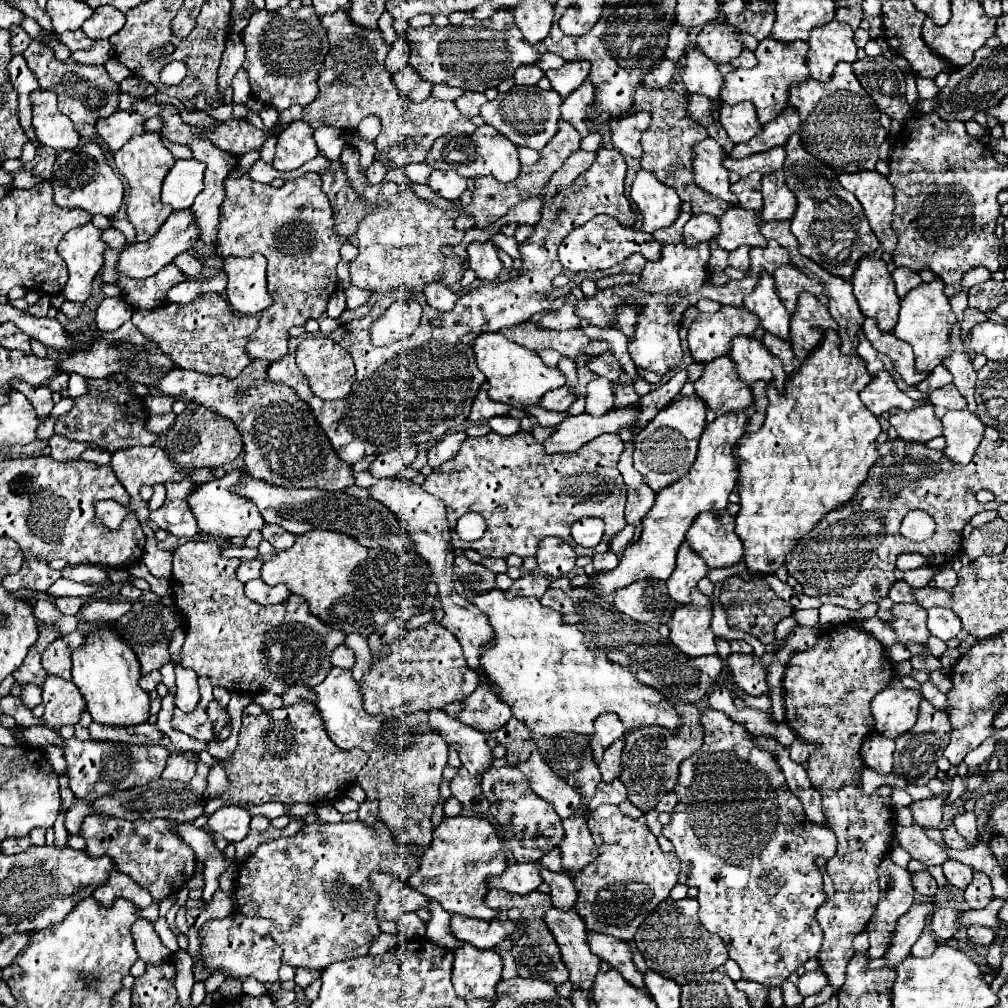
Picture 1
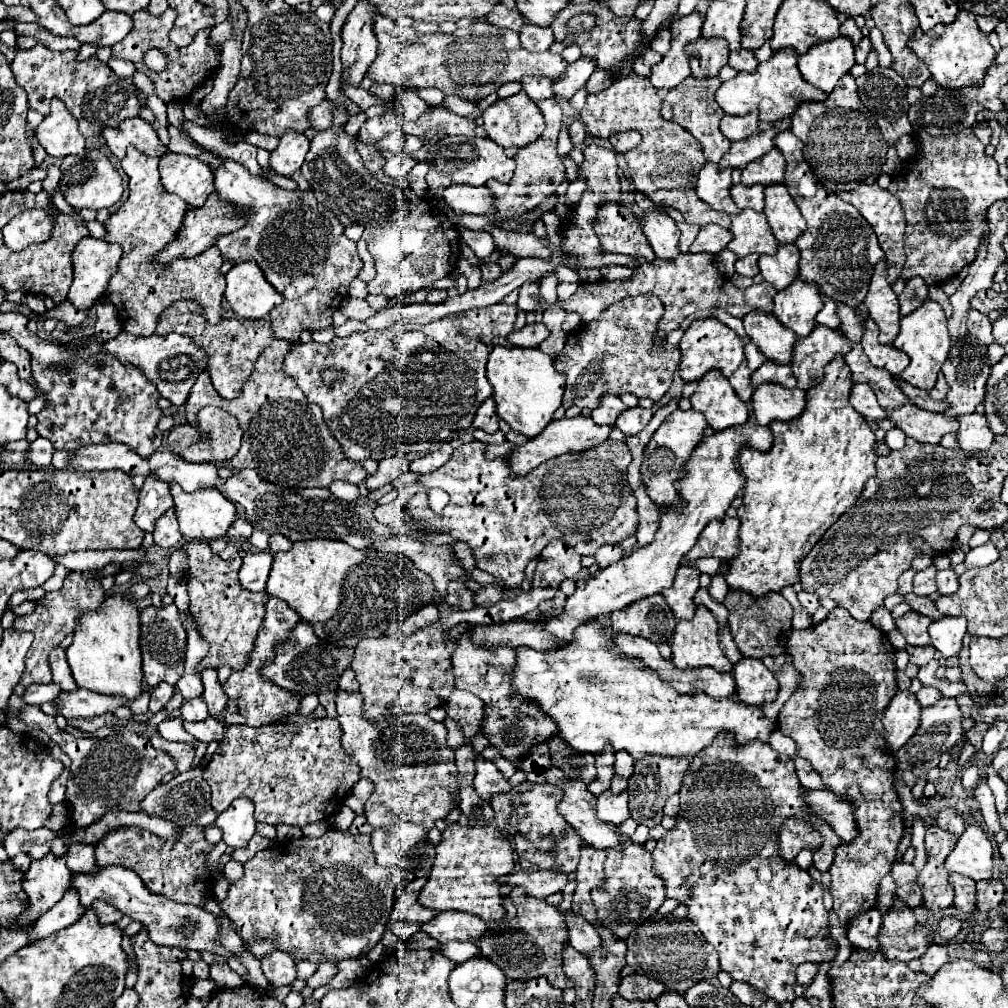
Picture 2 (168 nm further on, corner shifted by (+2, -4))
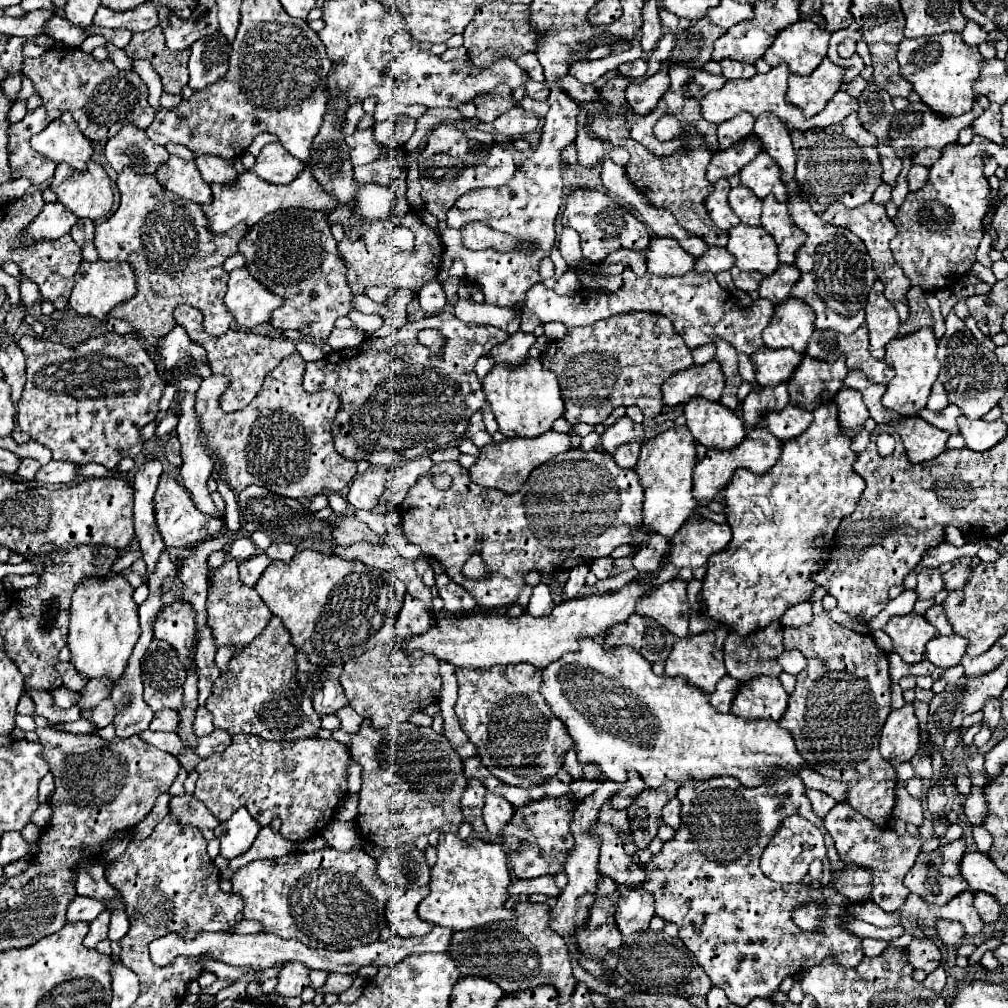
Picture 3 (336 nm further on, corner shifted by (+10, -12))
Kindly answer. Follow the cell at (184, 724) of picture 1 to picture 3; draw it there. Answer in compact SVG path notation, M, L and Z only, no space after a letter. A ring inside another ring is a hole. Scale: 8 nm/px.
M215 729L215 731L211 731L211 735L205 735L205 737L199 737L197 739L195 753L201 759L205 759L205 757L209 757L209 755L225 749L229 743L231 743L231 735L225 733L223 729Z

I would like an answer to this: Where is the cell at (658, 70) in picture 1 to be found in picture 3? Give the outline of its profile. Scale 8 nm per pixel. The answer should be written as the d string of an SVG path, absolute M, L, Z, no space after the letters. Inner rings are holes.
M635 59L635 61L631 61L631 63L623 63L623 65L619 65L619 73L627 75L627 77L633 77L633 79L637 79L637 77L645 77L647 69L649 69L647 59Z

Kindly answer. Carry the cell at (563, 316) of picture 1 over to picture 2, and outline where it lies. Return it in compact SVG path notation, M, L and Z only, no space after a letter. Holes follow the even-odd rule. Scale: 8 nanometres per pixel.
M543 323L525 325L519 331L507 335L507 341L515 347L539 347L549 337L549 329Z

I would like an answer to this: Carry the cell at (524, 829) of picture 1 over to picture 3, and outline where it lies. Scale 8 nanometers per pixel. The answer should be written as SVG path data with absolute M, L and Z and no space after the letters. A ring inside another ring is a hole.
M563 795L537 799L513 811L509 825L505 825L501 833L501 845L507 847L509 863L517 879L533 879L563 871L565 857L573 851L575 845L575 839L569 831L569 823L573 821L571 809L571 795Z

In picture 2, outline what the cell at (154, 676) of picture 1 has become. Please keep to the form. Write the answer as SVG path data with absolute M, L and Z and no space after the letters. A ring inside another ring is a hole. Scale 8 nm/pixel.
M161 683L157 689L151 689L151 701L149 701L149 711L151 713L157 713L157 711L163 711L167 707L167 703L171 701L175 689L171 685L165 685Z

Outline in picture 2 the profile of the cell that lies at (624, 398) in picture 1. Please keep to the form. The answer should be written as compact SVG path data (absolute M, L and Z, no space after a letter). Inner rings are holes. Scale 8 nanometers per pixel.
M633 407L633 409L627 409L625 413L621 413L621 417L617 419L617 427L623 431L625 437L631 437L631 435L637 435L639 431L643 431L651 417L653 417L651 409Z

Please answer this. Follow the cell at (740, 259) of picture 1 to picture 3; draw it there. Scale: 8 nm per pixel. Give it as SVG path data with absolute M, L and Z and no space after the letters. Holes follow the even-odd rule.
M737 267L731 269L731 275L733 275L733 281L735 281L735 287L743 289L743 291L755 291L759 287L759 281L763 279L761 273L745 273Z

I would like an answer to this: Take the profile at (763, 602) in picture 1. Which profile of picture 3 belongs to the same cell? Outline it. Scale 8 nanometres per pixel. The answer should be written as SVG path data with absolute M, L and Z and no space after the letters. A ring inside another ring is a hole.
M773 621L767 627L757 629L757 631L749 633L749 635L745 635L745 637L729 631L729 635L725 639L725 645L723 645L723 653L725 653L723 661L725 661L727 673L731 677L735 677L737 681L747 681L747 679L757 677L757 675L777 677L783 671L781 665L775 659L775 657L779 657L783 653L783 627L781 627L779 621Z

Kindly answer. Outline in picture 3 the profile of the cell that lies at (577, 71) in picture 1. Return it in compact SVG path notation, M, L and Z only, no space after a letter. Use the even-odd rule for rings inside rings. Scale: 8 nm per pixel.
M625 51L623 53L613 53L613 55L603 57L599 61L577 61L569 67L569 75L573 75L583 85L589 85L589 83L595 83L599 77L603 77L605 73L617 69L617 65L621 65L625 61L627 61Z

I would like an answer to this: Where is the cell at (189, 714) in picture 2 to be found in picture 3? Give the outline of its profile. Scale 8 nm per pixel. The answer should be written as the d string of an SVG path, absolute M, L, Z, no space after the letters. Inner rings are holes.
M197 707L195 711L195 719L193 719L193 731L197 737L203 737L207 733L211 733L213 727L213 715L205 709L205 707Z

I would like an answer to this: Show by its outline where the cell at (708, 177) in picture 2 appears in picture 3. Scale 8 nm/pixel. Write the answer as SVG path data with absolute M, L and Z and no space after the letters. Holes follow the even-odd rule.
M721 179L713 185L713 191L709 193L709 197L705 197L705 209L711 217L711 221L719 227L719 229L729 229L733 225L739 223L739 217L733 215L729 203L727 203L727 193L729 193L729 181Z

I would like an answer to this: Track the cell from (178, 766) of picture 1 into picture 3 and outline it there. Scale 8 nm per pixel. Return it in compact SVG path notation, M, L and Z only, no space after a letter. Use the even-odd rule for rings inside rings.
M147 729L147 731L139 733L139 737L141 737L145 743L151 743L151 745L155 745L155 747L161 749L161 751L171 753L173 757L181 757L181 753L183 753L183 743L181 743L181 739L177 737L177 733L161 733L161 731L153 733L153 731Z

